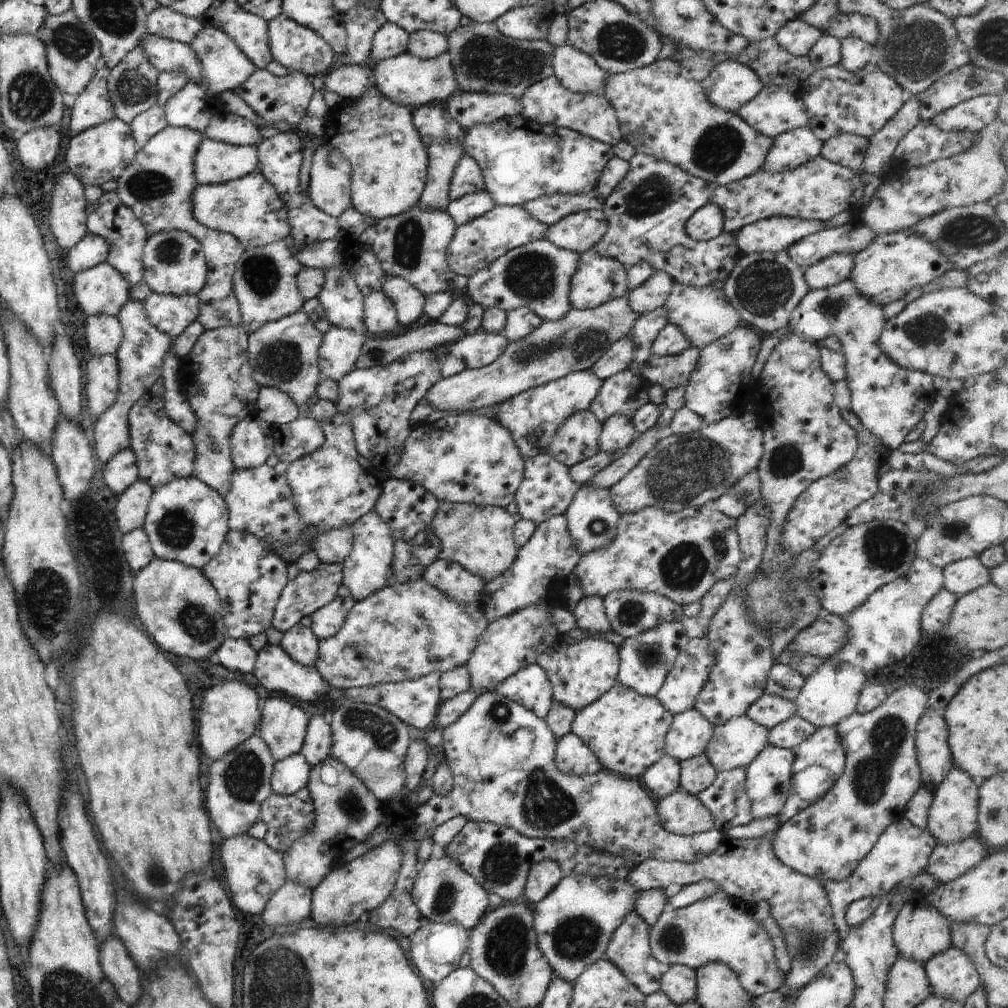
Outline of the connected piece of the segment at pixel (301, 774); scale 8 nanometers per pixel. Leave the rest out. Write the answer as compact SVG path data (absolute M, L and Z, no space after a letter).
M300 753L275 761L270 776L271 792L284 797L295 794L306 786L309 769Z

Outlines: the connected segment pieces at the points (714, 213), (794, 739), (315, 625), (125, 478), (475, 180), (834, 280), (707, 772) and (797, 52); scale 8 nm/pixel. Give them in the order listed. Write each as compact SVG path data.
M711 203L698 208L687 220L684 231L694 241L706 241L723 232L721 211Z
M794 714L768 730L766 744L791 750L810 734L813 734L815 730L816 728L812 724Z
M351 595L344 598L336 596L329 604L310 614L309 628L318 642L332 637L341 628L345 615L355 601Z
M125 449L114 454L102 465L101 470L103 482L116 496L138 480L136 458L131 449Z
M464 154L454 168L449 183L448 197L452 201L483 190L484 180L477 163L470 156Z
M835 255L802 271L803 280L809 291L829 288L848 278L853 255Z
M699 755L679 764L679 790L696 796L713 784L717 774L705 755Z
M797 18L781 26L773 38L791 56L806 57L809 49L817 42L822 33L817 27Z

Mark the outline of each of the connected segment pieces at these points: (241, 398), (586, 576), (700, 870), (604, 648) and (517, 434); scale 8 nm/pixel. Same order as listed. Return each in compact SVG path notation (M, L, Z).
M239 324L232 327L204 329L191 350L179 359L180 380L196 418L196 427L190 435L194 446L192 476L224 497L229 492L229 477L234 471L228 438L234 424L253 414L254 404L261 388L251 376L247 358L246 332Z
M712 504L685 507L676 513L668 513L657 507L623 513L617 521L616 535L611 542L581 555L571 573L579 582L583 597L604 597L613 591L639 591L660 594L679 606L699 603L716 582L732 579L736 575L742 554L738 547L735 521L735 518L730 519L715 510Z
M772 834L753 839L726 839L707 856L694 863L647 859L628 873L628 883L637 891L660 890L670 897L682 886L701 880L716 882L728 897L741 902L765 901L775 924L780 928L790 958L789 970L775 991L780 995L796 994L821 972L840 948L839 936L832 919L828 896L816 879L795 872L784 865L770 847Z
M558 636L547 650L537 655L534 663L545 671L547 680L551 683L552 700L574 711L596 701L617 684L618 652L615 645L603 638L585 636L584 639L577 640Z
M589 370L573 371L560 379L520 392L482 412L509 432L519 456L525 460L535 455L546 454L550 438L557 427L569 415L587 410L601 383L602 380Z

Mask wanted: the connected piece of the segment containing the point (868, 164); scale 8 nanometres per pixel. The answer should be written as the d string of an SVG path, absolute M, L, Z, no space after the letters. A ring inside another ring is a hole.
M916 95L910 96L893 118L868 138L862 160L863 172L881 177L880 168L892 156L901 137L921 120L919 108L920 102Z

